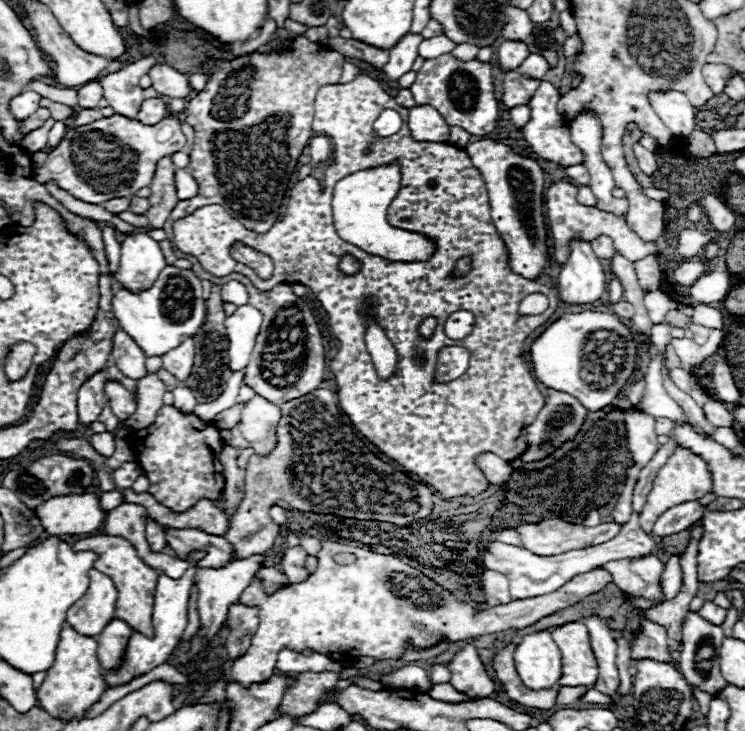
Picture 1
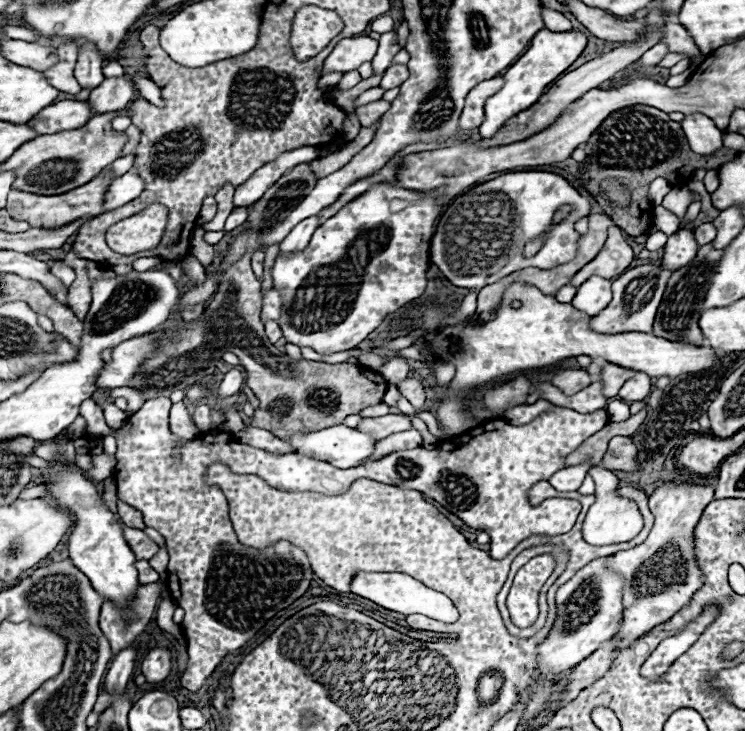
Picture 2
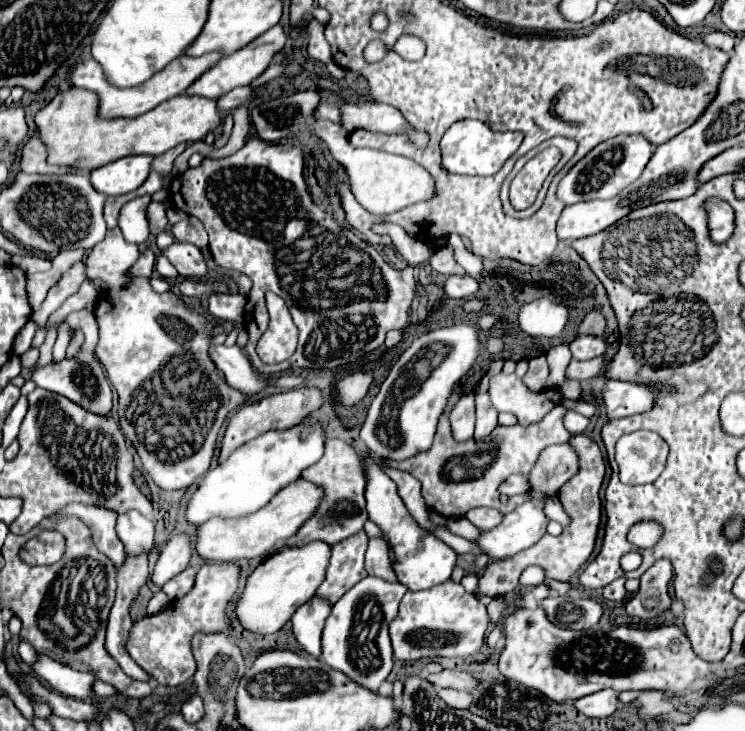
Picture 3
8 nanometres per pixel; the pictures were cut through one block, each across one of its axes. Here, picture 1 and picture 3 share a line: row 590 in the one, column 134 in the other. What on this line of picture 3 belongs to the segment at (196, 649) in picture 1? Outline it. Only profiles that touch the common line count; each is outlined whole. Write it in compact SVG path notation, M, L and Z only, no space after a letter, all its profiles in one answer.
M138 196L124 204L118 216L118 226L124 234L124 238L132 244L144 244L150 236L148 222L146 222L146 208L150 204L150 196Z

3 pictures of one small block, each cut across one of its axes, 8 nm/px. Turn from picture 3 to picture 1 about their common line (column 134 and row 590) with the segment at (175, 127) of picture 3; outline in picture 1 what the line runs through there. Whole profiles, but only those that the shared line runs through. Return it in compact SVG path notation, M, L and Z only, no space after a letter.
M92 534L86 536L72 546L76 552L82 550L92 550L100 558L96 560L94 568L108 574L112 582L116 584L118 598L116 598L116 618L124 620L132 630L152 636L152 606L154 606L154 588L158 580L158 572L154 572L150 566L146 566L138 554L136 548L122 536L108 536L108 534Z

